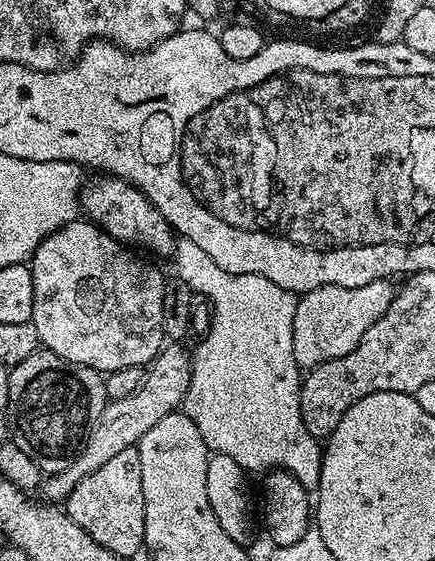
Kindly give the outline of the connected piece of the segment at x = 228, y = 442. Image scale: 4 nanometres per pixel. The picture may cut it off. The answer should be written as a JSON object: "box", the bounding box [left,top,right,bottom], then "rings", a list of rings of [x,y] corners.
{"box":[172,239,323,491],"rings":[[[185,239],[177,242],[172,254],[173,261],[174,269],[178,272],[175,273],[177,280],[188,283],[188,287],[194,293],[208,295],[208,299],[214,308],[212,327],[208,331],[208,335],[197,342],[198,350],[193,350],[192,353],[190,382],[188,383],[188,391],[184,395],[180,406],[181,412],[185,413],[188,419],[192,419],[192,423],[196,423],[196,431],[200,431],[206,448],[210,450],[211,454],[219,453],[220,455],[228,455],[228,459],[236,459],[236,463],[240,463],[240,467],[247,471],[253,471],[253,469],[262,469],[261,471],[287,469],[289,473],[296,475],[296,479],[300,479],[300,483],[308,491],[317,490],[320,483],[323,446],[320,444],[319,438],[311,435],[308,427],[304,425],[304,419],[300,411],[304,373],[296,363],[296,355],[292,349],[292,319],[298,306],[295,294],[289,293],[284,287],[276,287],[276,283],[272,283],[272,279],[264,279],[255,273],[229,273],[228,271],[224,271],[224,267],[220,267],[216,263],[216,259],[212,259],[212,255],[207,255],[201,247],[196,247],[196,243]]]}

